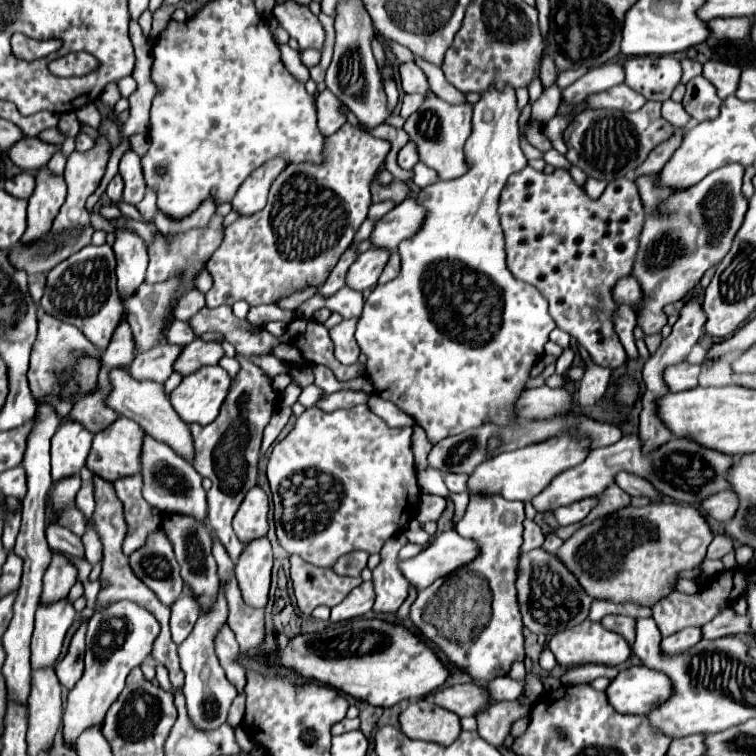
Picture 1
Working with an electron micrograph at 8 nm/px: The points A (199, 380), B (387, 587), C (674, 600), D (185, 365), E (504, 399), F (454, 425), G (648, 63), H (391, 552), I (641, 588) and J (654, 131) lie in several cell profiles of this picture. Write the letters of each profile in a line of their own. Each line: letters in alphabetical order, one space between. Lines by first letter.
A
B H
C
D
E F
G
I
J

